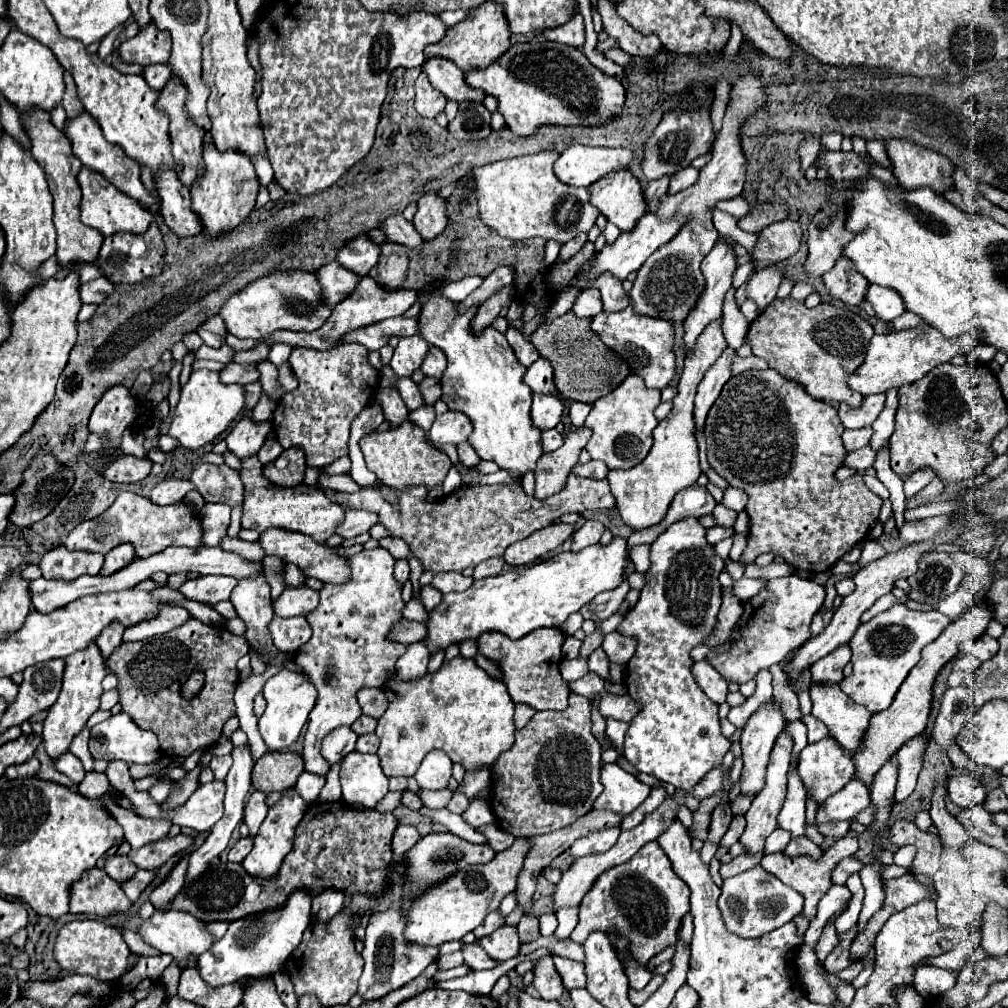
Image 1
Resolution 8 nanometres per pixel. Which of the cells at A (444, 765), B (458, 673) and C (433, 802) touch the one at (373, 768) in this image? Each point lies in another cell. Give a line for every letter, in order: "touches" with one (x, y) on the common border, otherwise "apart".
A: apart
B: touches (380, 765)
C: apart

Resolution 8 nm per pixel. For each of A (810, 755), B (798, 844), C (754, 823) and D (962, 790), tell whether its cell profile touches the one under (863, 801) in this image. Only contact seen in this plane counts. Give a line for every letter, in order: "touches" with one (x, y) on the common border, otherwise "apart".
A: touches (835, 791)
B: apart
C: apart
D: apart

